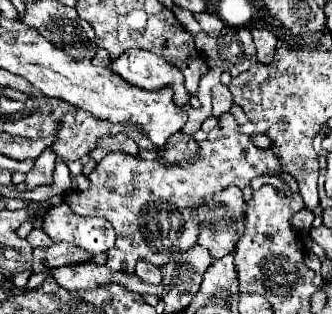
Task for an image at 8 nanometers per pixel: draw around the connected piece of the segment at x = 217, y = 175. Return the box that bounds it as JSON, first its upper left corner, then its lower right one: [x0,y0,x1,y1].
[64,113,280,273]

